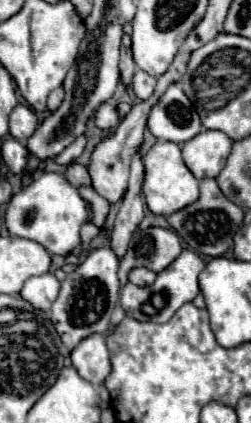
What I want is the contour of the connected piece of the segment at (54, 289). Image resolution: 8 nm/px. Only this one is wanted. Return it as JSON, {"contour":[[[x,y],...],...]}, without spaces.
{"contour":[[[52,272],[40,274],[40,276],[32,276],[24,282],[24,288],[20,290],[20,296],[24,300],[28,300],[32,306],[36,306],[38,310],[50,310],[52,302],[58,296],[58,288],[60,282],[56,280],[56,276]]]}

